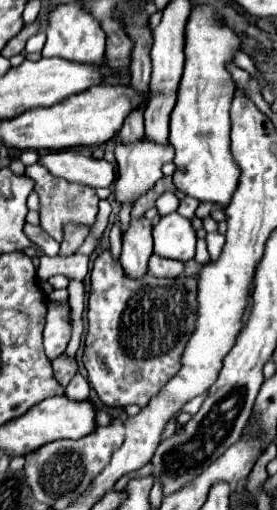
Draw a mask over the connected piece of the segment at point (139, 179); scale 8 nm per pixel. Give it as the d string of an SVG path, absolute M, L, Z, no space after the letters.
M145 136L135 140L135 142L119 142L119 138L111 138L115 142L115 160L119 164L119 178L115 182L115 198L119 202L135 202L137 198L133 198L131 194L145 194L161 176L161 166L165 162L171 162L173 160L173 148L171 144L157 144L157 142L151 142L147 140Z

